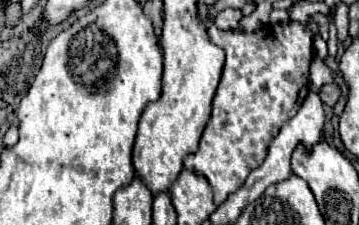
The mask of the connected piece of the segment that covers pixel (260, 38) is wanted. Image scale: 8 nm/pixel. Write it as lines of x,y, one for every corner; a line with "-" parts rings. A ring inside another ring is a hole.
308,21
308,25
264,25
254,33
220,31
216,25
208,25
208,39
224,49
226,63
212,99
212,113
202,133
200,149
184,159
184,169
208,179
216,205
242,187
254,167
262,165
282,123
292,119
302,107
308,95
308,71
314,57
312,37
316,31
318,25
314,21

